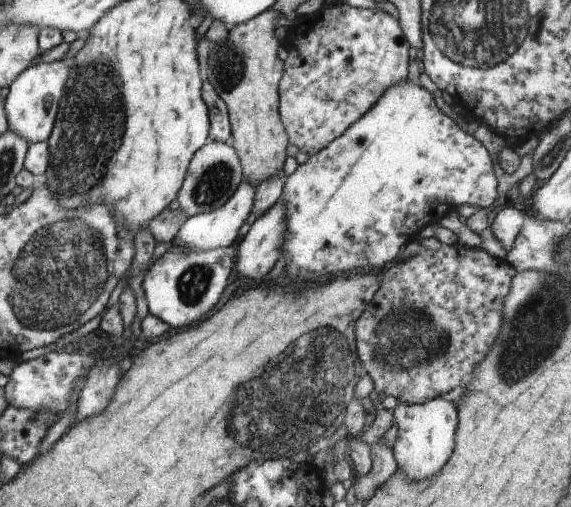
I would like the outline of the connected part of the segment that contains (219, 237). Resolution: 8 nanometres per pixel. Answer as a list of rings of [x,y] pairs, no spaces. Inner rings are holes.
[[[243,180],[236,194],[223,207],[215,211],[195,214],[189,217],[179,229],[176,237],[169,243],[170,247],[181,246],[186,250],[210,250],[218,247],[231,246],[238,242],[240,236],[239,231],[245,225],[245,221],[249,219],[249,215],[254,211],[254,203],[256,202],[255,187],[249,180]]]

